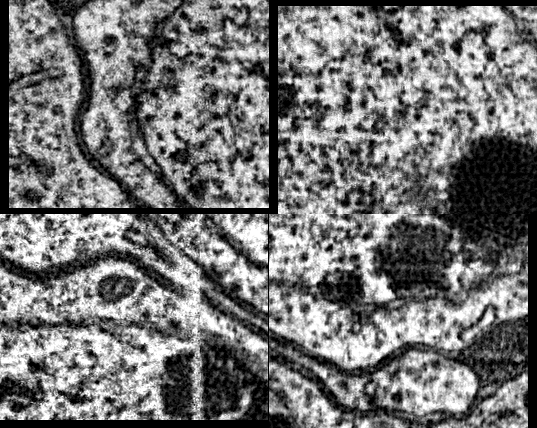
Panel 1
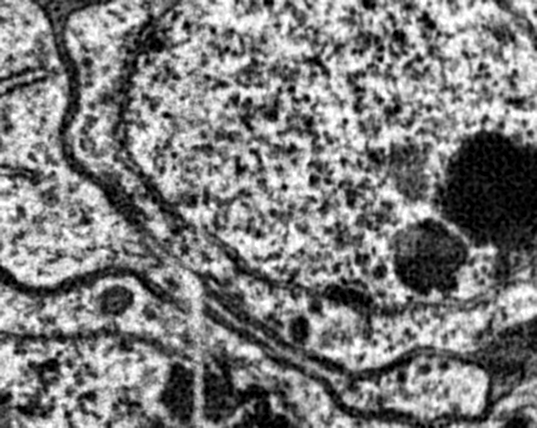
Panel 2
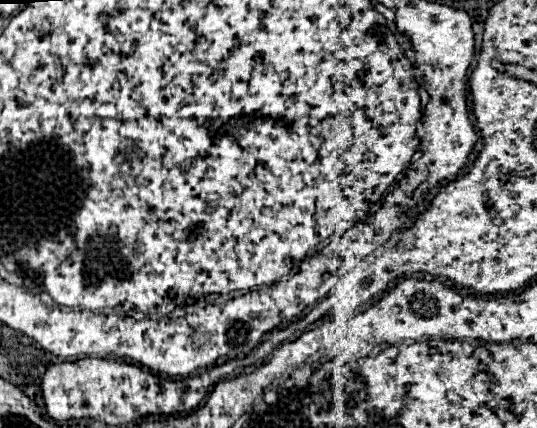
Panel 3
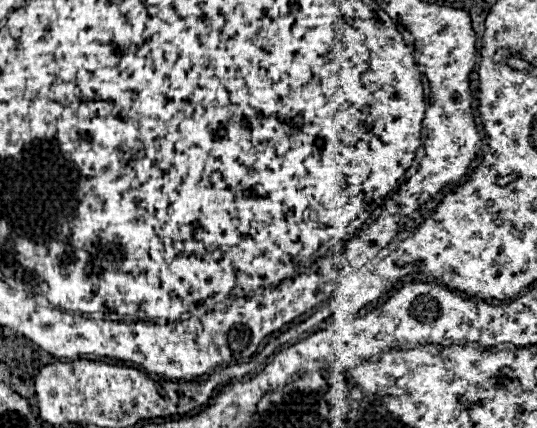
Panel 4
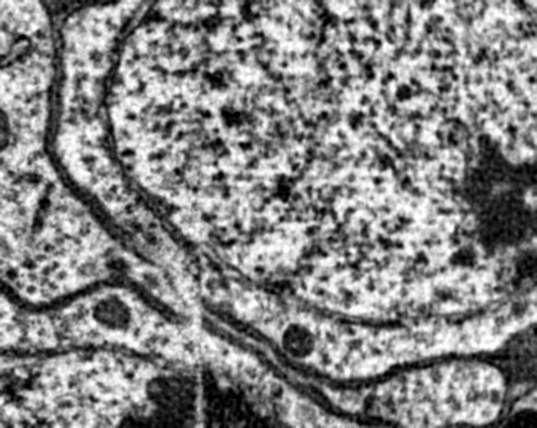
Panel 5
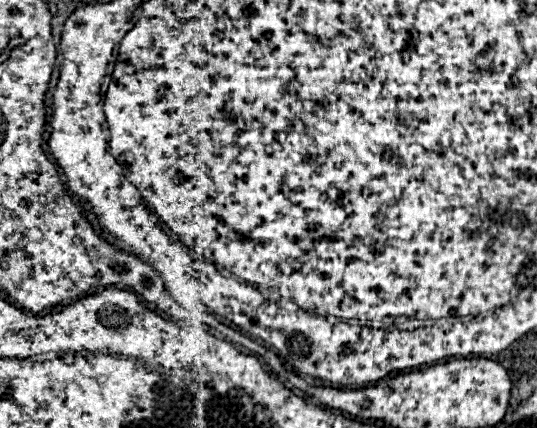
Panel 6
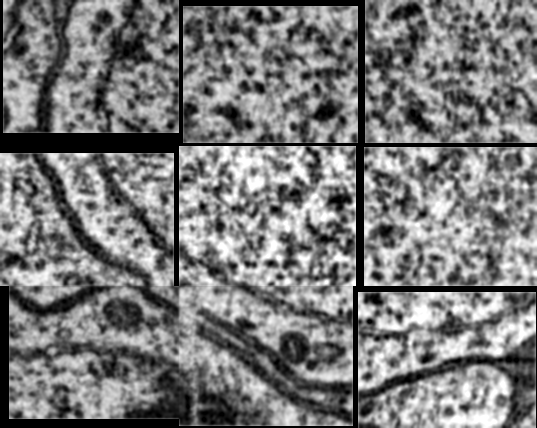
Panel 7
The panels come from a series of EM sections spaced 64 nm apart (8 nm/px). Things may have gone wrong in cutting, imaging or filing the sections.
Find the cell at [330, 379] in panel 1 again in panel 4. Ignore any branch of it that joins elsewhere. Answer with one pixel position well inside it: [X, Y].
[113, 397]

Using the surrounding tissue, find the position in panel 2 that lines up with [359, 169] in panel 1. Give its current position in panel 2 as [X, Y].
[350, 164]

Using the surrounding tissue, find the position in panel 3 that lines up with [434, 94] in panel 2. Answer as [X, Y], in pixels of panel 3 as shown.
[102, 94]

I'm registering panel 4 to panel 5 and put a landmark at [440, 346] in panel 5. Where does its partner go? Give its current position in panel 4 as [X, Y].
[96, 346]

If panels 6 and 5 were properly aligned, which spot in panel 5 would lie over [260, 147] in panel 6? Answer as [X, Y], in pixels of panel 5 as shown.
[260, 147]

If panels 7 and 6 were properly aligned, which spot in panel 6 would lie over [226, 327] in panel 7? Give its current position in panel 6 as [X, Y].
[231, 329]

